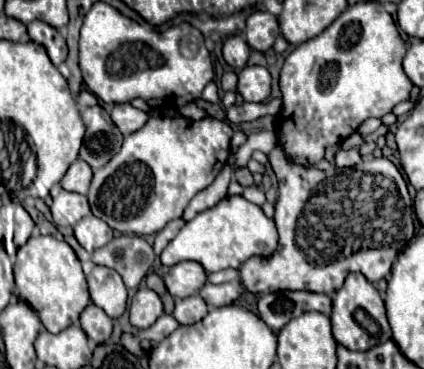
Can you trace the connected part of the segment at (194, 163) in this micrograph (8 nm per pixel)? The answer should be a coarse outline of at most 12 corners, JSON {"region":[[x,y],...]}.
{"region":[[152,116],[94,170],[92,214],[160,232],[226,166],[234,130]]}

